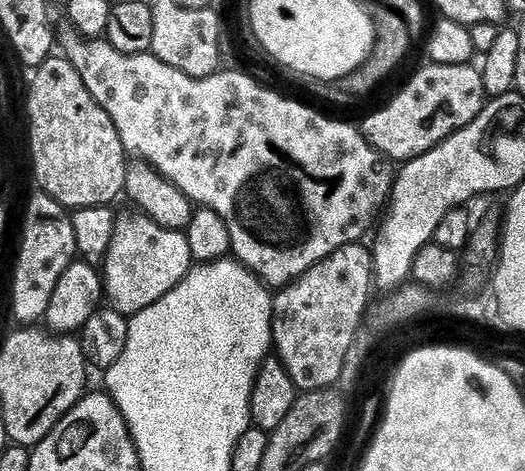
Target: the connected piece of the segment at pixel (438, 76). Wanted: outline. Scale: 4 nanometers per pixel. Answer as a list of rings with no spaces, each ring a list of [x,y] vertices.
[[[429,63],[426,64],[426,66],[426,69],[419,70],[418,73],[415,74],[414,77],[402,87],[401,94],[399,94],[394,101],[387,102],[382,109],[375,110],[365,122],[360,122],[359,128],[361,134],[366,137],[371,144],[373,144],[374,149],[376,149],[382,157],[388,159],[390,162],[404,163],[406,161],[410,161],[411,159],[415,159],[416,157],[422,157],[422,155],[424,155],[427,151],[431,151],[439,143],[443,143],[443,139],[447,139],[455,131],[459,131],[463,127],[467,127],[467,123],[471,123],[474,119],[476,119],[476,117],[481,113],[481,108],[485,106],[487,96],[484,89],[483,79],[481,78],[481,69],[478,68],[476,64],[468,63],[466,65],[437,65]]]

